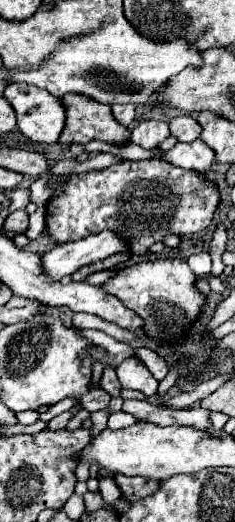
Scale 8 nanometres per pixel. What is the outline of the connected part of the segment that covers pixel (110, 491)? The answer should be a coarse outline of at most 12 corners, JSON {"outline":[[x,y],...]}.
{"outline":[[112,477],[100,479],[100,495],[106,505],[120,499]]}

